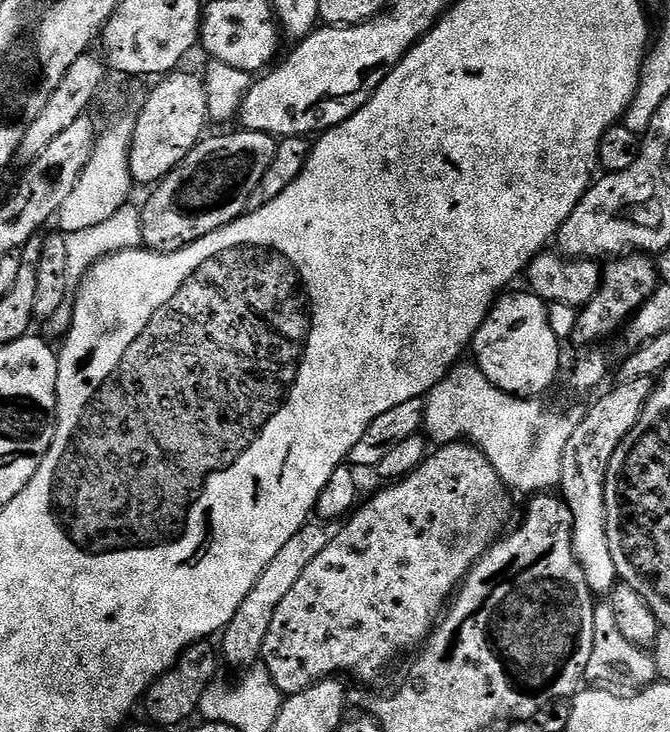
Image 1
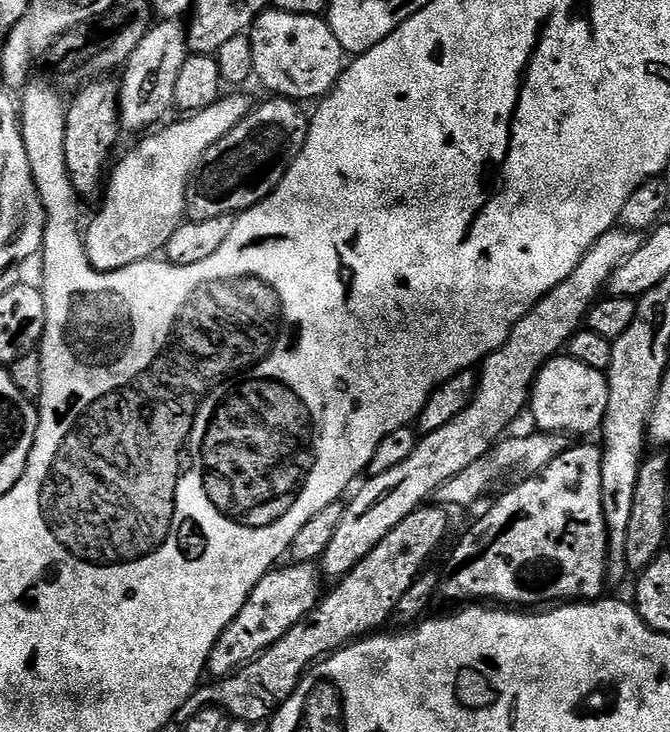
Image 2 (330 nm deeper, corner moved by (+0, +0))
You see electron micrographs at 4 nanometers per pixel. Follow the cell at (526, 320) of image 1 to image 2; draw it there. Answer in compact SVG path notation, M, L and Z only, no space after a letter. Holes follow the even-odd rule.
M557 354L546 361L530 389L530 413L535 427L542 432L563 432L572 438L588 438L591 432L603 429L607 401L607 375L567 354Z

